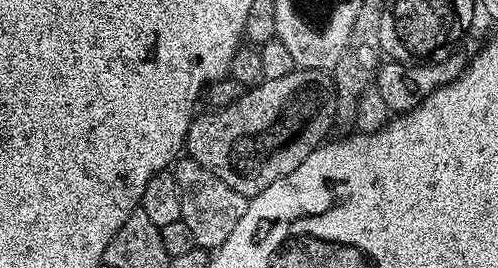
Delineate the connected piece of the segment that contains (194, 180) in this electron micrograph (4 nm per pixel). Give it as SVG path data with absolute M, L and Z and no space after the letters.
M189 157L180 158L173 170L181 189L181 220L192 230L198 247L207 251L218 249L236 229L238 221L244 217L249 202L248 196L230 189L225 181L221 181L216 174L210 173L204 166L197 165Z

